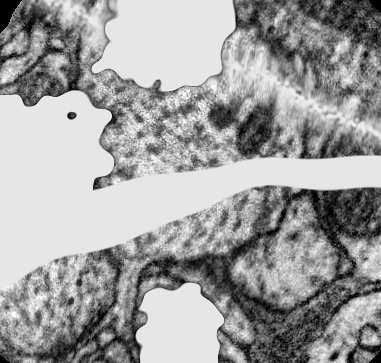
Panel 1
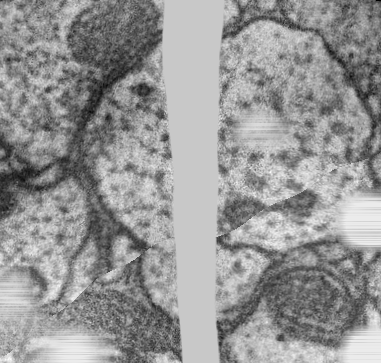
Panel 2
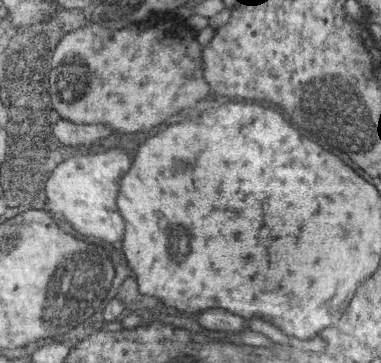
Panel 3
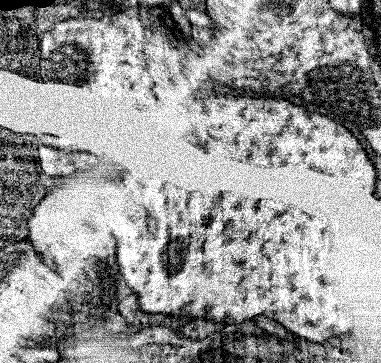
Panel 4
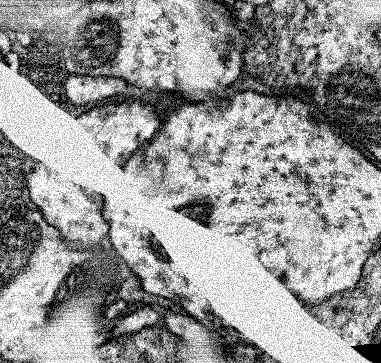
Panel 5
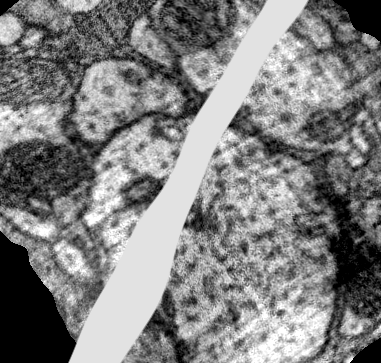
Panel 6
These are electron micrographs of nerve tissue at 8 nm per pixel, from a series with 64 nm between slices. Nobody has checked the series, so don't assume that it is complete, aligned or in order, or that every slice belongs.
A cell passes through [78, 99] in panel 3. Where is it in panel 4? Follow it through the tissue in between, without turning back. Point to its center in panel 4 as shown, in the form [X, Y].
[133, 63]

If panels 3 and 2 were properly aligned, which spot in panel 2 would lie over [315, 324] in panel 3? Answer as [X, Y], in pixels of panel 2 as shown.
[357, 102]

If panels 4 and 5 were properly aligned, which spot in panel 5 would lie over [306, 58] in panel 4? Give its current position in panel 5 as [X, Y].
[325, 49]

